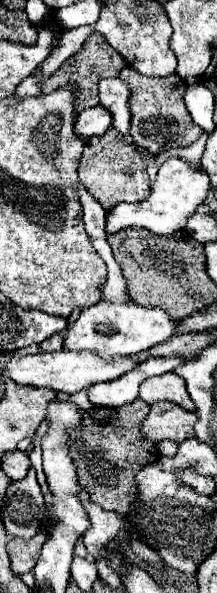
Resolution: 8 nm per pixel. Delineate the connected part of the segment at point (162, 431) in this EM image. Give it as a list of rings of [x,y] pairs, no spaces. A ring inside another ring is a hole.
[[[160,401],[150,407],[146,421],[140,425],[140,433],[154,445],[158,445],[164,439],[182,443],[188,437],[194,437],[196,421],[196,413],[180,409],[180,405],[176,403]]]

